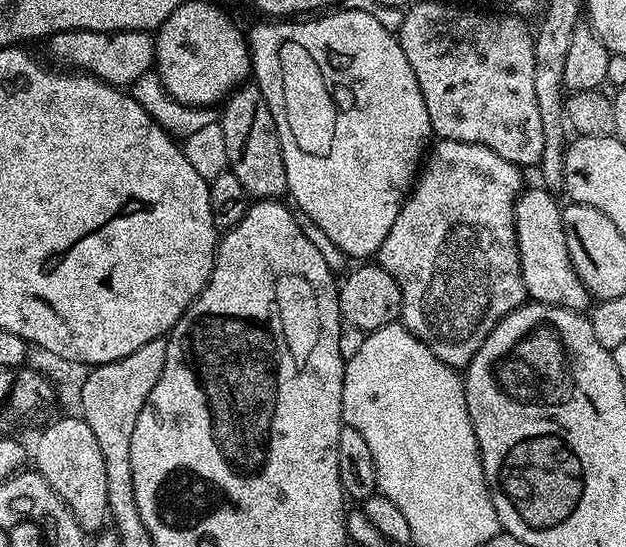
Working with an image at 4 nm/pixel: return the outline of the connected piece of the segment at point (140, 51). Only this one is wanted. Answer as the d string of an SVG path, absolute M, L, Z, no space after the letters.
M66 30L51 35L46 46L52 63L81 74L90 74L101 82L120 88L127 88L130 82L137 81L155 64L155 39L146 30L115 30L111 34L96 30Z

